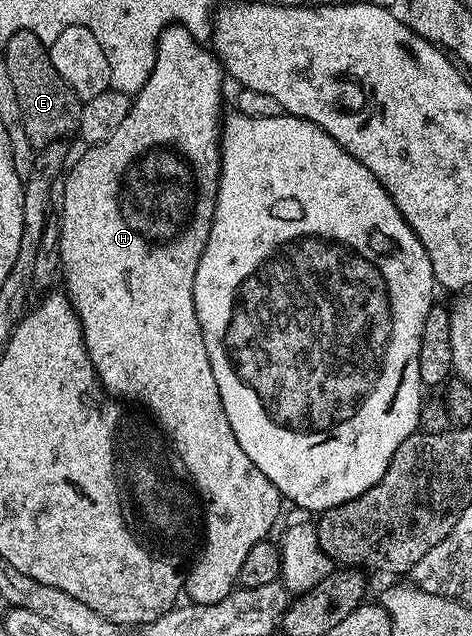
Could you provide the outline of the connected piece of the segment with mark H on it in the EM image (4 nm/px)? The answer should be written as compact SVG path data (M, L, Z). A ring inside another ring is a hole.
M168 25L163 34L159 36L159 45L155 48L153 71L143 90L134 94L129 115L125 115L125 119L121 119L121 123L115 128L113 135L109 135L109 139L105 139L99 145L90 146L86 150L87 154L75 166L72 164L66 170L65 203L60 223L61 281L67 284L65 286L67 298L70 299L71 306L79 316L87 354L93 363L95 374L99 377L100 386L112 398L122 399L124 402L140 401L148 409L146 412L157 422L158 428L165 434L171 448L175 450L175 454L179 456L183 466L186 467L187 476L193 482L202 504L203 501L207 504L205 540L202 542L197 560L192 564L185 578L186 600L197 605L217 603L221 599L225 599L225 595L229 595L232 589L236 588L245 554L253 547L253 543L264 540L270 534L267 532L274 527L275 520L279 517L279 504L281 504L277 487L273 483L269 483L269 479L265 479L265 475L261 475L261 471L253 463L253 459L249 459L249 455L245 455L245 451L241 451L241 443L237 443L237 435L233 435L233 427L229 427L229 415L225 415L225 407L221 403L219 384L213 375L209 351L205 351L203 326L197 319L197 307L193 295L197 263L201 263L201 251L205 251L205 243L211 234L211 220L215 214L217 195L219 194L219 176L221 175L219 138L221 136L221 118L225 113L225 108L223 109L223 81L225 82L225 70L219 64L219 59L214 52L195 41L191 32L183 25Z

